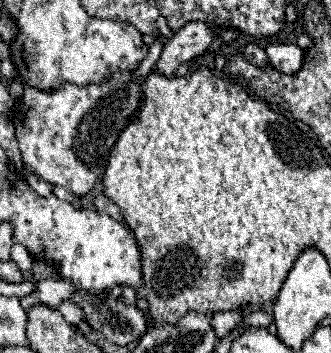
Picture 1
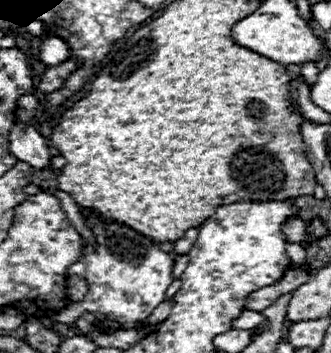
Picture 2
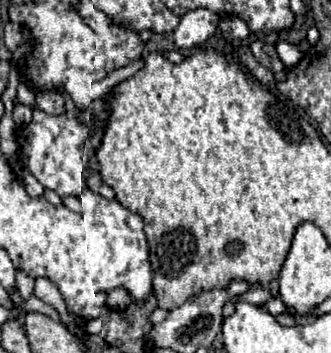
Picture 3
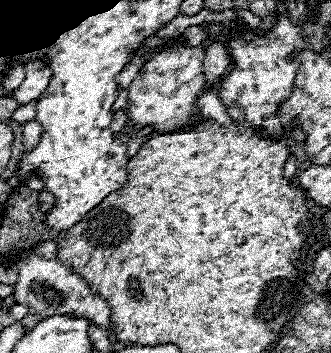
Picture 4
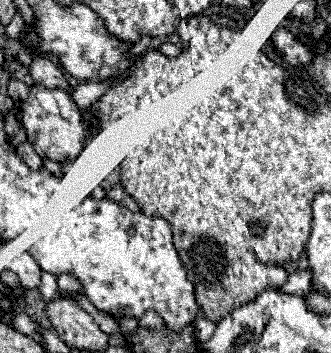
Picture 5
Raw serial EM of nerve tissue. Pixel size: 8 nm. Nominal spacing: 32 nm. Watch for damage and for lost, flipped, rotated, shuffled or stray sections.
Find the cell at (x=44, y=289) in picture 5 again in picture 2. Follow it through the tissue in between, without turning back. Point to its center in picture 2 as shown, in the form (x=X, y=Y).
(x=251, y=319)

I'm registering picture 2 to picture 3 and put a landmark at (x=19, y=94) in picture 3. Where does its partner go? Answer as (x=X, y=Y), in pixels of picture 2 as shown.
(x=65, y=318)

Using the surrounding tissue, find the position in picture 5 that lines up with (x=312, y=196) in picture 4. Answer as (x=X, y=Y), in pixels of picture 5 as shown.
(x=198, y=9)

